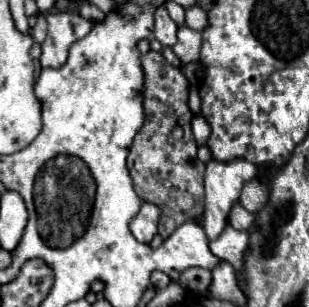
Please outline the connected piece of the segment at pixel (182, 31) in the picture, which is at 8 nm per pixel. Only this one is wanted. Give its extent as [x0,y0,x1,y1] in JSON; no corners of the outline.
[172,27,202,65]

